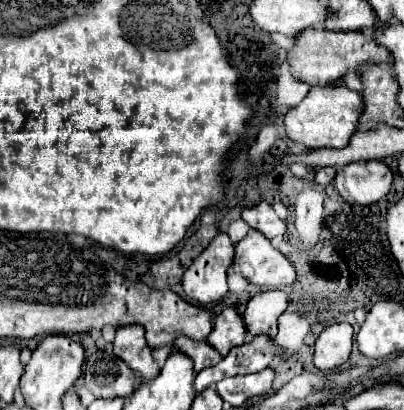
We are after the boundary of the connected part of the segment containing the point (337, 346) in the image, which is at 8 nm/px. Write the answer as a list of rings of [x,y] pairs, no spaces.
[[[347,322],[331,324],[319,334],[315,342],[313,364],[323,372],[331,372],[349,358],[351,346],[353,346],[353,326]]]

